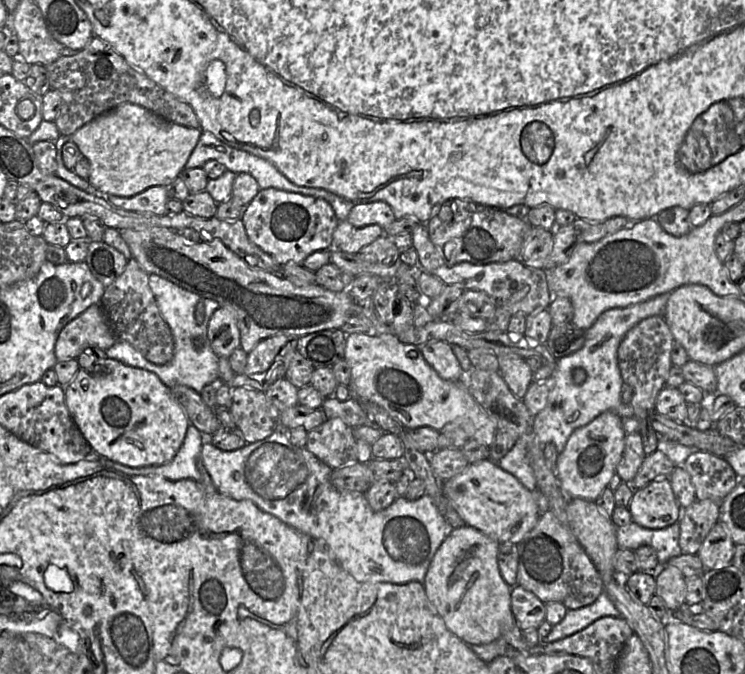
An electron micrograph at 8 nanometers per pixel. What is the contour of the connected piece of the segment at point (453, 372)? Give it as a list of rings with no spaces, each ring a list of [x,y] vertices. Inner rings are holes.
[[[443,341],[427,342],[420,347],[426,362],[444,380],[462,381],[463,370],[458,362],[452,345]]]

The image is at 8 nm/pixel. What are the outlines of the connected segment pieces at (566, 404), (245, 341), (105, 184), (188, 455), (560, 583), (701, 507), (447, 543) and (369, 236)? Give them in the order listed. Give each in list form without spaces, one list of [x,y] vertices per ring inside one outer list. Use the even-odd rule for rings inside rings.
[[[663,293],[625,308],[613,308],[603,312],[594,324],[585,330],[584,345],[574,353],[557,359],[550,377],[551,391],[546,406],[534,416],[533,432],[519,437],[497,465],[516,477],[528,490],[534,491],[536,479],[527,461],[527,450],[535,435],[543,445],[553,443],[560,454],[571,433],[601,413],[610,411],[621,418],[634,416],[630,403],[626,404],[621,399],[624,382],[618,366],[617,350],[626,333],[640,321],[651,316],[663,316],[669,296],[670,293]],[[577,368],[586,371],[586,379],[581,384],[575,384],[573,381],[573,371]]]
[[[153,227],[144,230],[121,229],[119,231],[132,257],[148,274],[159,275],[185,290],[215,300],[221,307],[231,308],[236,315],[240,331],[240,347],[247,354],[262,340],[269,337],[284,335],[298,339],[320,331],[338,330],[352,316],[352,306],[356,302],[347,291],[334,292],[317,284],[298,286],[281,275],[248,265],[228,249],[220,239],[188,243],[175,233],[175,229],[167,227]]]
[[[122,103],[97,116],[71,135],[82,155],[90,162],[89,184],[104,196],[129,198],[144,190],[166,187],[184,170],[202,130],[170,122],[154,112]]]
[[[189,424],[184,441],[175,457],[159,466],[145,466],[147,475],[165,477],[170,480],[194,479],[201,480],[201,473],[197,468],[197,459],[201,457],[201,448],[206,436],[194,425]]]
[[[551,510],[540,515],[537,524],[518,543],[517,584],[535,594],[544,604],[560,602],[567,609],[578,609],[593,603],[604,590],[601,576],[591,559],[567,525],[563,525]]]
[[[695,500],[680,514],[679,545],[684,554],[696,554],[711,528],[719,522],[720,503]]]
[[[463,525],[454,528],[436,551],[423,581],[427,597],[447,628],[468,645],[490,643],[502,637],[515,623],[511,610],[511,586],[502,578],[497,562],[500,543],[479,530]]]
[[[347,220],[339,221],[333,233],[333,248],[349,254],[358,253],[363,247],[385,235],[379,225],[355,227]]]

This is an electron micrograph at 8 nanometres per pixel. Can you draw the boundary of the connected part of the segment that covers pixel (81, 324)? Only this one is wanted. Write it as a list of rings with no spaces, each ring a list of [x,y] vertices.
[[[92,304],[66,324],[58,335],[54,353],[58,361],[76,359],[87,347],[107,350],[117,338],[100,306]]]

